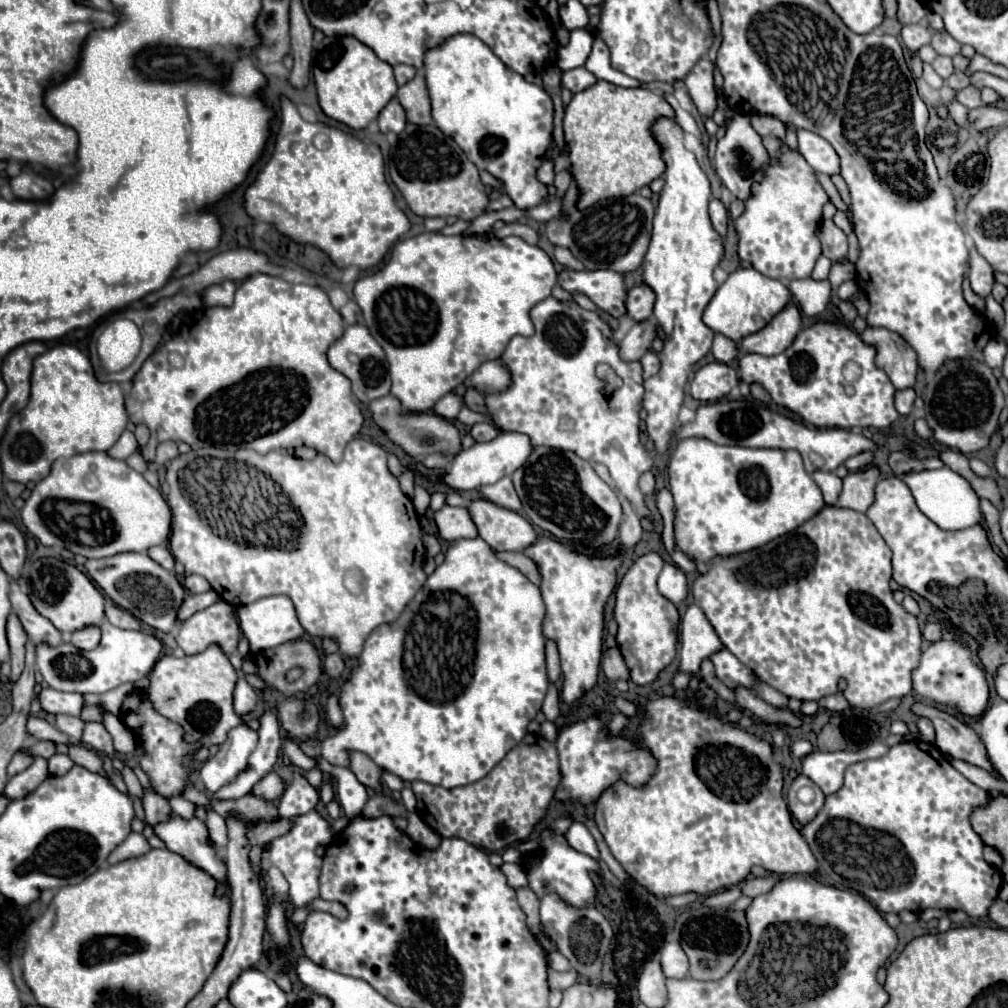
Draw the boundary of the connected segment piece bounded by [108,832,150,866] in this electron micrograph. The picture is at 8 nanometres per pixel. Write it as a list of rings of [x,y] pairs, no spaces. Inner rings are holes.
[[[132,832],[110,856],[108,856],[108,864],[110,866],[114,866],[114,864],[118,864],[118,862],[122,862],[122,860],[128,860],[128,858],[138,858],[138,856],[142,856],[142,854],[146,854],[150,850],[150,846],[148,846],[148,842],[146,842],[146,838],[142,836],[142,834],[136,834],[136,832]]]

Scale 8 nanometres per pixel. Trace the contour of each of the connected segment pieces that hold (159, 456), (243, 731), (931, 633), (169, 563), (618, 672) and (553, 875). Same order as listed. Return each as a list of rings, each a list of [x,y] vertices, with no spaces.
[[[162,442],[162,444],[158,444],[158,450],[156,450],[156,462],[158,464],[166,464],[166,462],[170,462],[176,456],[178,456],[176,442]]]
[[[240,724],[228,732],[224,746],[218,748],[214,756],[200,768],[200,780],[206,790],[218,790],[220,786],[232,782],[244,766],[248,766],[248,754],[256,748],[258,732],[248,724]]]
[[[926,624],[926,628],[922,630],[922,638],[926,640],[926,642],[936,642],[936,640],[940,640],[940,632],[942,632],[942,626],[940,624]]]
[[[152,546],[150,550],[148,550],[148,556],[154,560],[154,562],[158,562],[160,566],[164,566],[166,570],[174,570],[174,558],[172,558],[172,554],[170,554],[170,550],[166,548],[166,546]]]
[[[608,648],[604,652],[604,656],[602,656],[602,664],[600,666],[602,666],[606,678],[612,680],[612,682],[630,678],[630,670],[628,670],[628,666],[626,666],[626,662],[624,662],[624,658],[622,658],[618,648]]]
[[[550,830],[542,832],[542,854],[540,854],[540,864],[536,864],[532,870],[528,870],[528,880],[530,888],[536,892],[540,898],[544,892],[556,892],[564,902],[572,906],[592,906],[596,888],[590,880],[590,870],[594,866],[594,860],[586,854],[580,854],[572,850],[564,836],[554,836]]]

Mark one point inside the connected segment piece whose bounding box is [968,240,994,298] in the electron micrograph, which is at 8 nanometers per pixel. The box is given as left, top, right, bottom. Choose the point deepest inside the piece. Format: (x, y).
(981, 278)

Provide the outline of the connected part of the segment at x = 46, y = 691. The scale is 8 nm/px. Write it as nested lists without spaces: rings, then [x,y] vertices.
[[[42,688],[38,694],[40,708],[46,714],[68,714],[68,716],[78,716],[82,710],[82,694],[72,694],[72,692],[58,692],[52,688]]]

